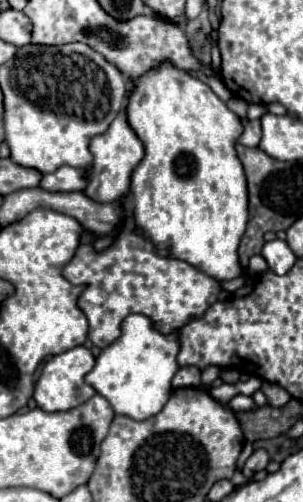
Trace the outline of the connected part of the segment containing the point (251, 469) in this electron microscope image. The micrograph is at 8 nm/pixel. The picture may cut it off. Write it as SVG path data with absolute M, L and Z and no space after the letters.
M256 449L256 451L254 451L250 457L248 457L248 461L244 463L242 473L244 473L246 477L252 477L256 471L264 469L264 467L268 465L268 461L270 461L270 457L268 457L266 449Z

